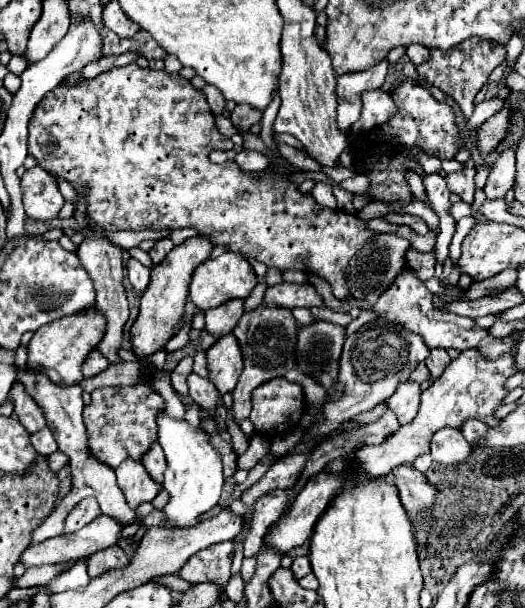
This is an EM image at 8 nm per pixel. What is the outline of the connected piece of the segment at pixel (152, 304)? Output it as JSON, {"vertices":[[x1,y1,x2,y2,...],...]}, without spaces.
{"vertices":[[188,238,184,240,180,246,174,246,170,250,170,254,152,268,152,280,148,290,142,294,142,304,140,304,140,316,134,322,130,336,132,336,132,346,134,352,144,358,148,354,154,354,158,350,164,350,168,338,172,336,178,320,184,314,184,304,188,298,188,284,192,278,192,272,204,262,208,260,210,252,212,252,212,242,208,242,208,238]]}

